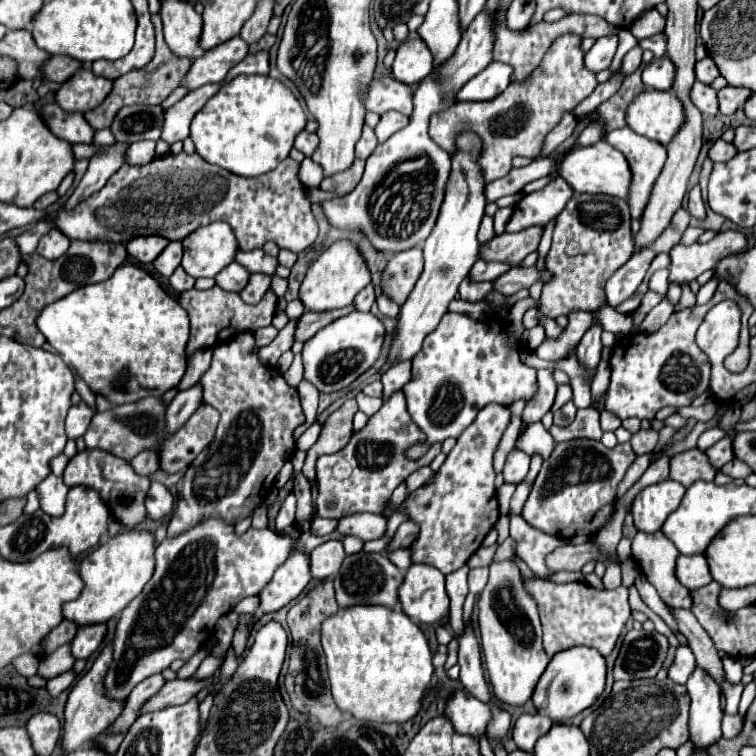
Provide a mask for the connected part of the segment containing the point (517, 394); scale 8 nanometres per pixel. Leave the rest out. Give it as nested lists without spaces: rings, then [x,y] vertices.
[[[446,313],[414,357],[414,377],[404,393],[408,411],[426,433],[426,441],[442,443],[448,437],[458,437],[488,403],[508,407],[518,399],[528,401],[536,393],[536,369],[522,365],[518,349],[508,347],[502,321],[474,321],[460,313]]]

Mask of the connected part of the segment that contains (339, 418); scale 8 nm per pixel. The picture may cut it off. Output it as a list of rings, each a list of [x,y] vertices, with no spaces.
[[[348,399],[336,413],[332,413],[328,417],[328,421],[324,423],[322,427],[322,433],[320,433],[320,439],[314,443],[314,447],[308,451],[308,457],[304,461],[304,467],[302,467],[302,473],[308,477],[308,479],[316,479],[316,471],[314,471],[314,463],[320,455],[326,455],[326,453],[334,453],[334,451],[340,451],[348,445],[350,437],[354,435],[354,427],[352,427],[352,419],[358,411],[358,405],[356,405],[356,399]]]

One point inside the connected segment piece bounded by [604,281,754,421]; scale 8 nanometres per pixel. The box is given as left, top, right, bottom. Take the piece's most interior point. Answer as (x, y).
(649, 372)

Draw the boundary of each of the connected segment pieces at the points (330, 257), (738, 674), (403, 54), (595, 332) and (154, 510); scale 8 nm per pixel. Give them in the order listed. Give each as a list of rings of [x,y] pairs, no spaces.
[[[340,239],[332,243],[326,251],[320,253],[320,257],[310,265],[302,285],[300,285],[300,299],[310,311],[328,311],[346,307],[354,301],[354,297],[370,283],[370,271],[368,265],[354,241]]]
[[[724,657],[722,663],[724,663],[724,671],[726,671],[728,679],[730,679],[732,683],[738,683],[743,677],[743,665],[740,660],[732,659],[732,657]]]
[[[410,37],[396,49],[392,75],[398,81],[416,85],[430,73],[430,69],[432,69],[432,53],[420,37],[414,39]]]
[[[594,325],[592,329],[588,329],[588,333],[582,337],[582,341],[576,347],[576,359],[586,369],[596,369],[600,363],[600,353],[602,353],[600,333],[602,333],[602,329],[598,325]]]
[[[152,481],[150,483],[150,489],[146,493],[146,499],[148,499],[148,517],[154,519],[154,521],[166,519],[172,513],[172,509],[174,509],[174,497],[158,481]]]

